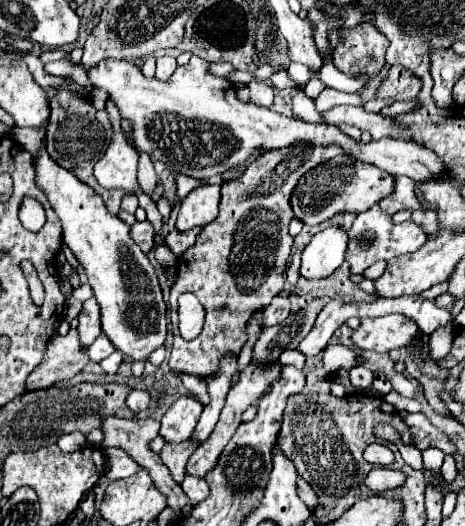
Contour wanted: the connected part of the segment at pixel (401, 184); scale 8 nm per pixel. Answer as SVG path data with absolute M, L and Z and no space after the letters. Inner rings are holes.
M396 177L396 191L392 195L388 195L388 199L382 199L378 205L386 215L394 215L400 209L408 209L408 211L416 211L422 209L420 201L414 195L414 187L416 183L408 177Z

